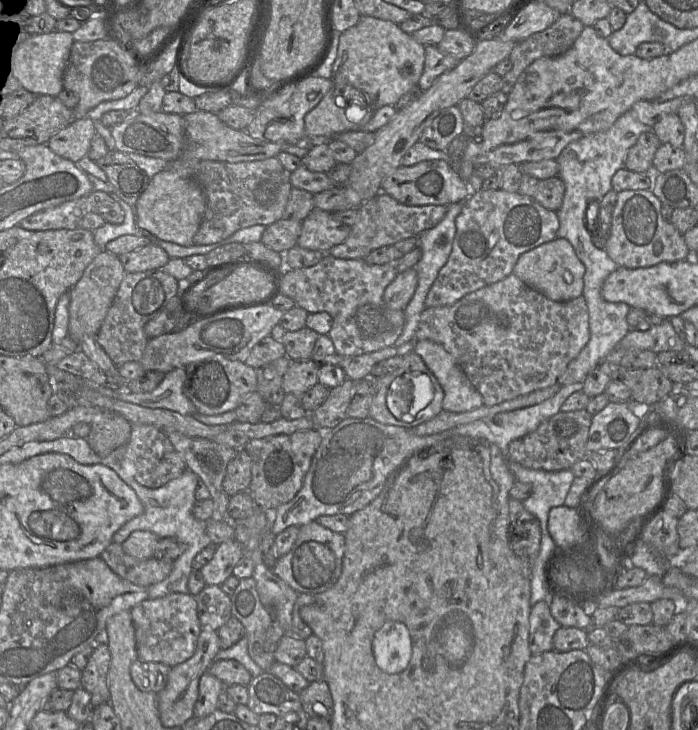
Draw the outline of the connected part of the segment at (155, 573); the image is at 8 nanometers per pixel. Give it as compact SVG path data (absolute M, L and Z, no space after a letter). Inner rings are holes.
M114 541L103 550L100 557L121 578L146 587L165 579L170 574L174 562L155 557L134 558L124 552L120 543Z

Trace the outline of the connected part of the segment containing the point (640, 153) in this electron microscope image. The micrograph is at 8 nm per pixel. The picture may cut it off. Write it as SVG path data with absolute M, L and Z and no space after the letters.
M652 131L643 132L624 158L624 168L642 173L653 172L653 158L662 142Z

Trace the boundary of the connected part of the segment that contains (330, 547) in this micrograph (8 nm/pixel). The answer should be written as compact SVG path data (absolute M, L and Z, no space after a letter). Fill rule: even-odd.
M311 521L299 527L298 536L285 555L279 557L270 568L298 594L316 595L335 584L342 572L345 552L345 536L334 532L317 521Z

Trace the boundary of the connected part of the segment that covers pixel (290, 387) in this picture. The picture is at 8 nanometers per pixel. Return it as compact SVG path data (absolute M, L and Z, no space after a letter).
M311 359L292 361L283 376L283 391L300 398L308 389L318 384L319 366Z

